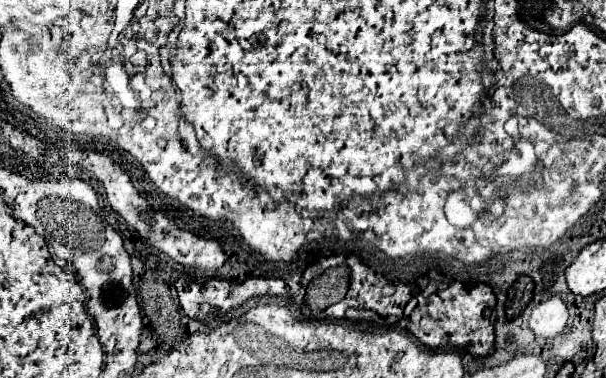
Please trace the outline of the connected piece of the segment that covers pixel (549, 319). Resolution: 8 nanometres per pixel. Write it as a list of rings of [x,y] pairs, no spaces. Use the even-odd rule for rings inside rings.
[[[553,295],[547,301],[541,301],[533,307],[529,327],[535,335],[541,337],[555,337],[567,325],[567,305],[559,295]]]

